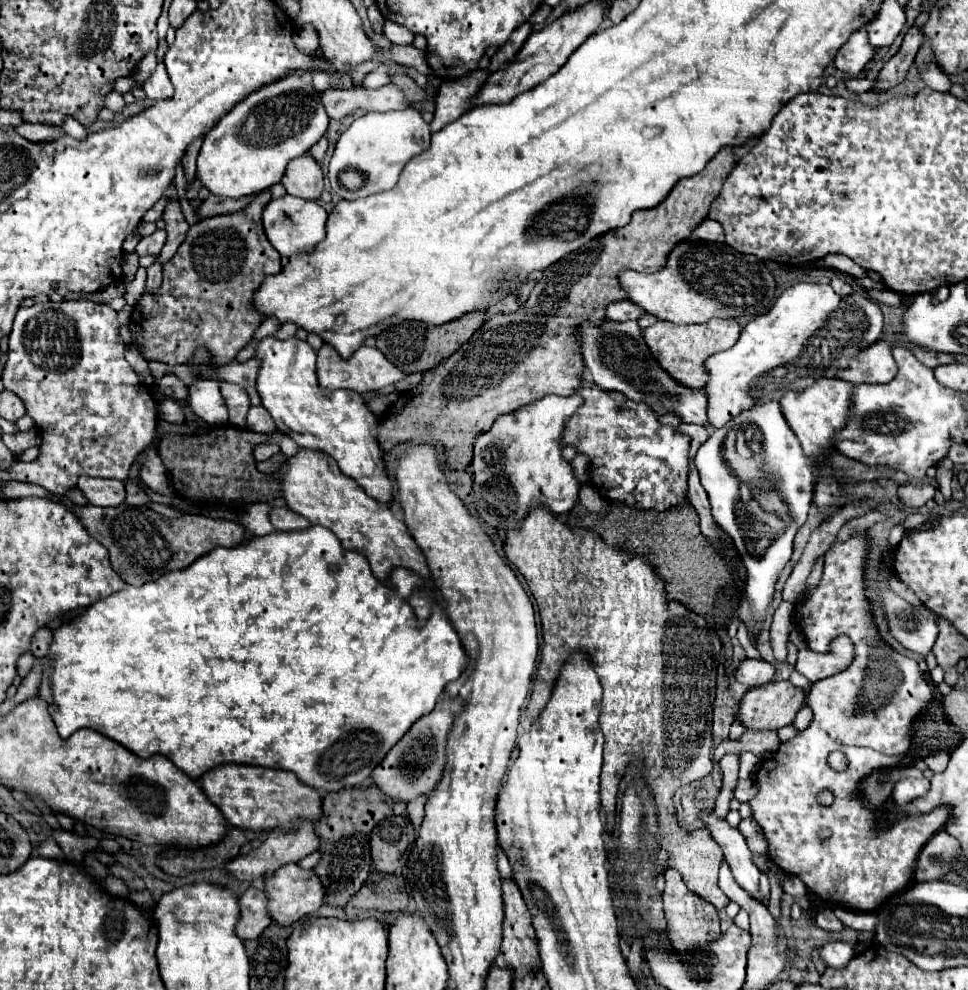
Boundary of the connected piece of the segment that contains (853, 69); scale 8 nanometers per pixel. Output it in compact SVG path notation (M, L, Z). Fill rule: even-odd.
M860 28L856 30L850 38L848 38L846 44L838 50L836 58L834 58L834 64L836 68L840 68L842 72L850 74L850 76L856 76L862 72L862 68L874 58L876 54L876 48L868 42L868 32L866 28Z

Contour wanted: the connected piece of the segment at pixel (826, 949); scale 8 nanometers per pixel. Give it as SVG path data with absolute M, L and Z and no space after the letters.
M826 942L818 948L820 958L826 966L832 968L844 968L854 958L854 946L848 942Z

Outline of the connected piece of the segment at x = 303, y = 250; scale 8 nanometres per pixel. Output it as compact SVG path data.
M282 196L272 200L262 214L262 224L264 224L264 232L270 240L270 244L280 252L280 256L284 258L292 258L292 256L300 256L300 254L308 254L314 250L314 246L324 240L326 236L326 218L328 212L310 200L302 200L296 196Z

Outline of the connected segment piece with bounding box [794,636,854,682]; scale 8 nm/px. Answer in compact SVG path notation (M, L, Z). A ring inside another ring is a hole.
M838 636L832 640L830 650L826 654L812 652L810 648L802 648L798 652L796 670L804 674L810 682L818 682L826 676L834 676L850 666L854 660L854 644L848 636Z

